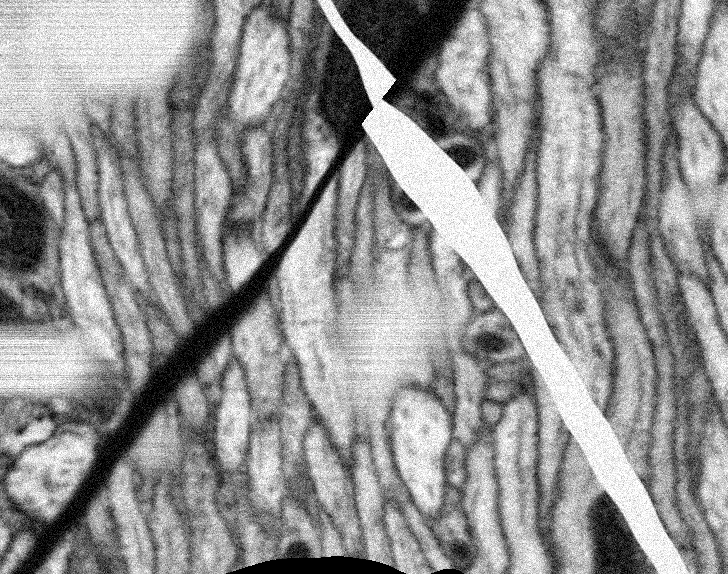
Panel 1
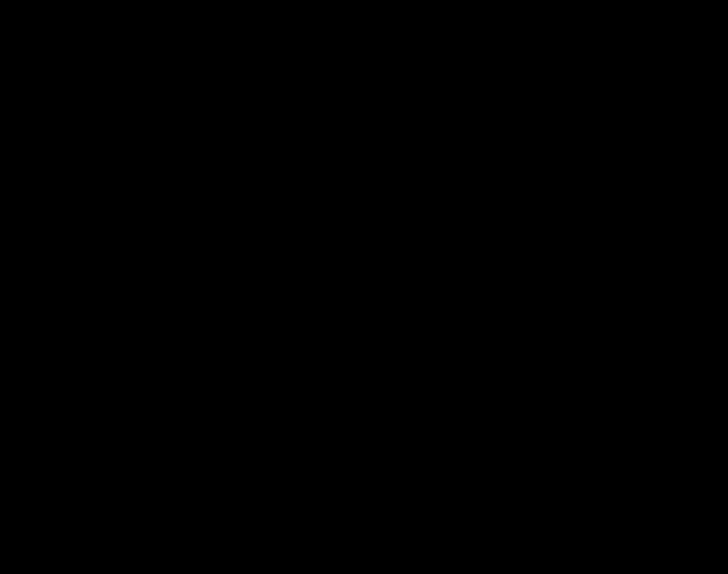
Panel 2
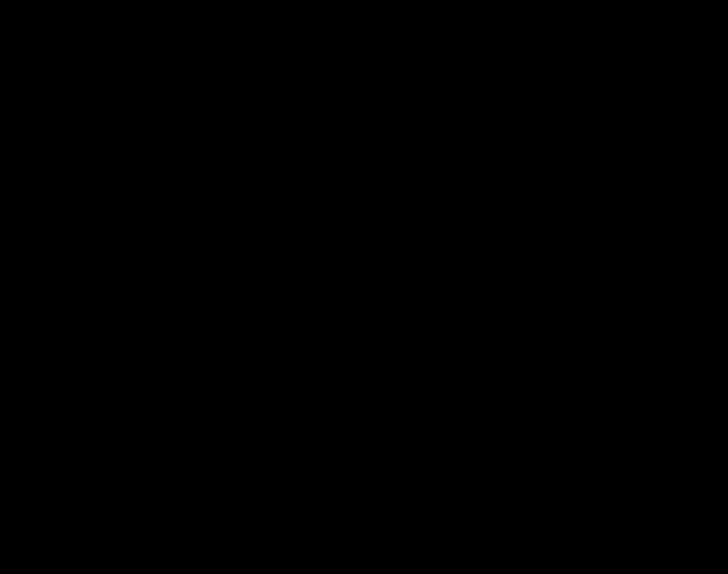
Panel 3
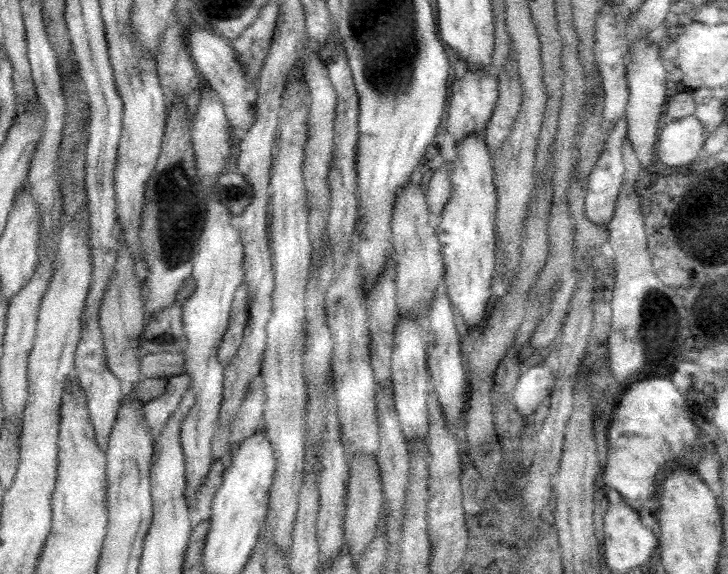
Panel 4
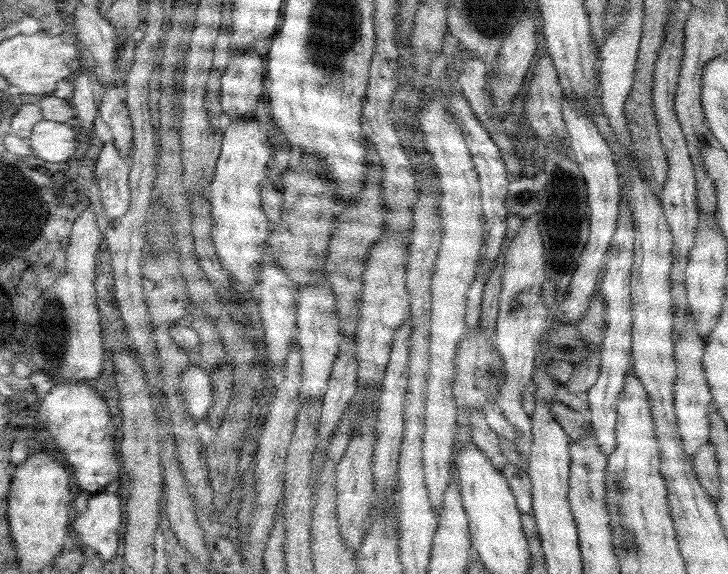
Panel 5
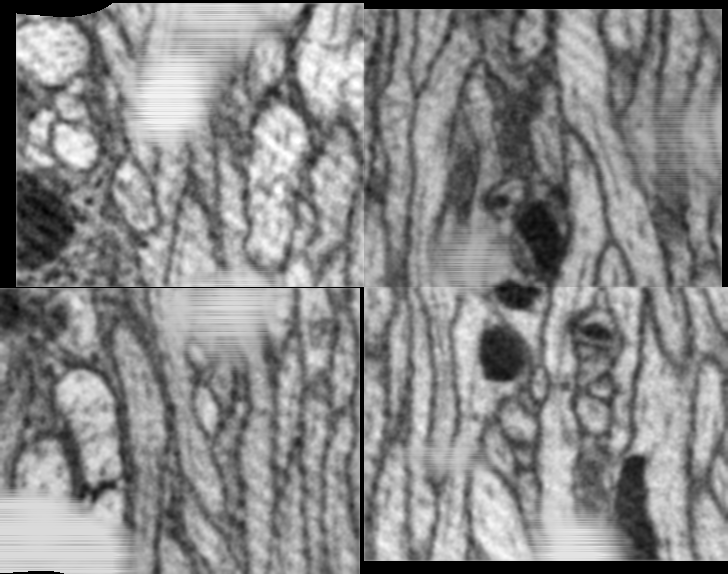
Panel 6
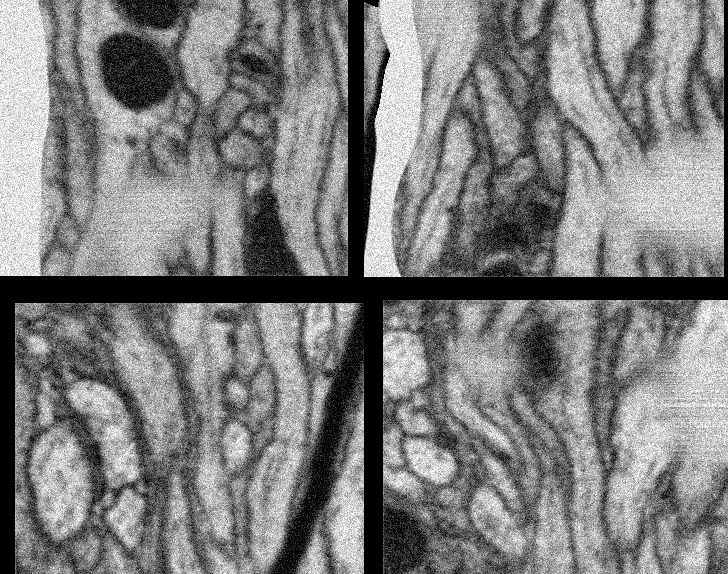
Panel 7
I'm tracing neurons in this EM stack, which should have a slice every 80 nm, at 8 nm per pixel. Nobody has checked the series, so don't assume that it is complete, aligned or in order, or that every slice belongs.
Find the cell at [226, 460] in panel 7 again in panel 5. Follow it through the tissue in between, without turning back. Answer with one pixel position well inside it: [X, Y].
[195, 386]

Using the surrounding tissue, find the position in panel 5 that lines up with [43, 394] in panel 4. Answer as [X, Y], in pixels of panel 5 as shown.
[662, 402]

